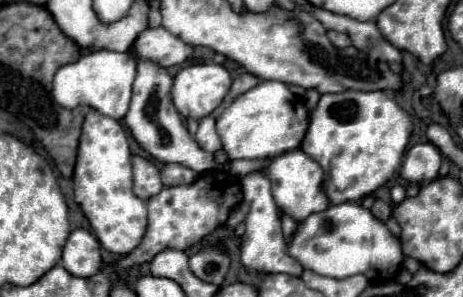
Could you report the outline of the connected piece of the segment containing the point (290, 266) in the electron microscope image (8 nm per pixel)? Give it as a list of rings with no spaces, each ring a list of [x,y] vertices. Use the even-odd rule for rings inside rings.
[[[251,172],[243,180],[243,204],[247,204],[247,218],[245,218],[245,234],[241,236],[241,266],[247,272],[255,274],[289,274],[301,276],[303,266],[287,256],[287,242],[281,232],[279,224],[279,208],[271,196],[271,184],[261,172]]]

